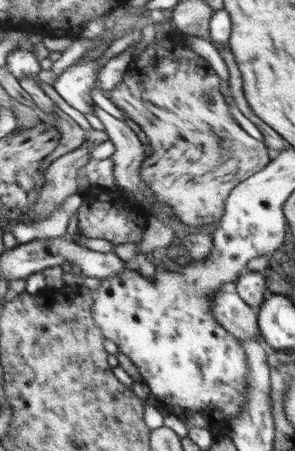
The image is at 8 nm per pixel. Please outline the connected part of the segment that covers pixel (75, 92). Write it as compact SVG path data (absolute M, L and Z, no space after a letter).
M96 60L74 64L56 79L54 90L72 108L85 116L94 112L91 91L97 87L98 65Z

